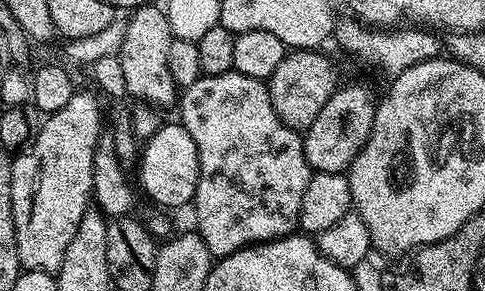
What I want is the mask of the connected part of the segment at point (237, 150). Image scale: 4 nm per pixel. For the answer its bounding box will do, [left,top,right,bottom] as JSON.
[180,69,312,260]

